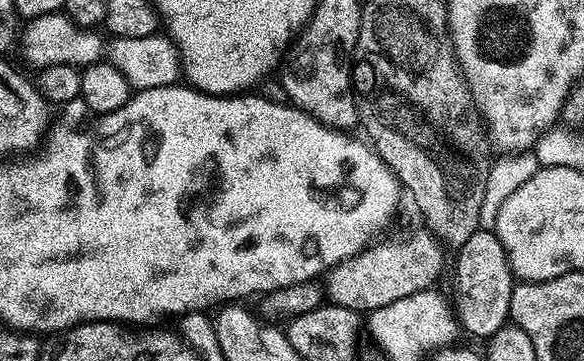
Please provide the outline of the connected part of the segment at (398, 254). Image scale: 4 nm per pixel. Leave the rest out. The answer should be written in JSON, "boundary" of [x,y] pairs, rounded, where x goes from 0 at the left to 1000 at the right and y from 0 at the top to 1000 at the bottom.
{"boundary":[[[729,634],[704,640],[685,662],[651,659],[618,701],[598,712],[558,753],[558,820],[568,842],[613,867],[630,867],[687,823],[740,803],[759,751],[760,676]]]}

